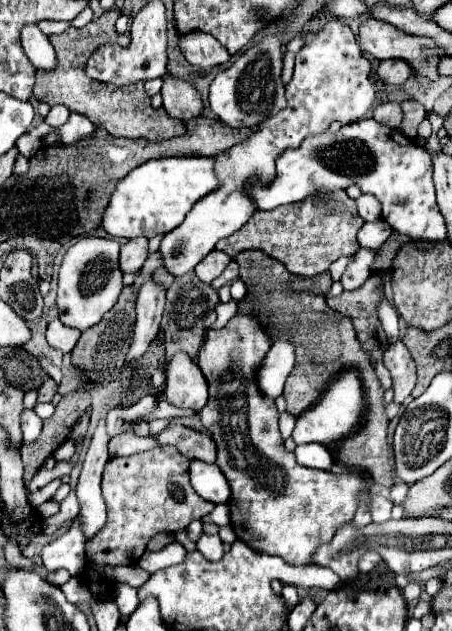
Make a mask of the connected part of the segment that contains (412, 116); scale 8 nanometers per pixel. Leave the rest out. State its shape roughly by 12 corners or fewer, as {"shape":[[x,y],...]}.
{"shape":[[403,101],[401,129],[409,139],[417,137],[427,111],[419,101]]}

